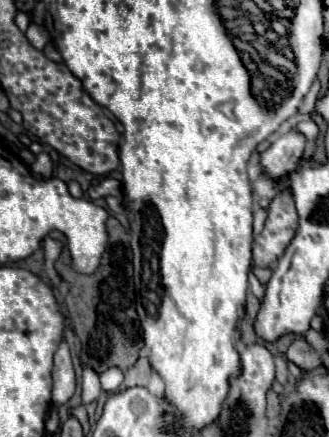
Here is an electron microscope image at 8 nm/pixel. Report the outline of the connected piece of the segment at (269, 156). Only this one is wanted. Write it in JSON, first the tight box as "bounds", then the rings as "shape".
{"bounds":[261,129,305,179],"shape":[[[297,129],[287,131],[285,135],[279,135],[267,151],[261,153],[261,167],[265,173],[273,179],[279,179],[293,169],[297,169],[301,155],[305,149],[305,137]]]}

